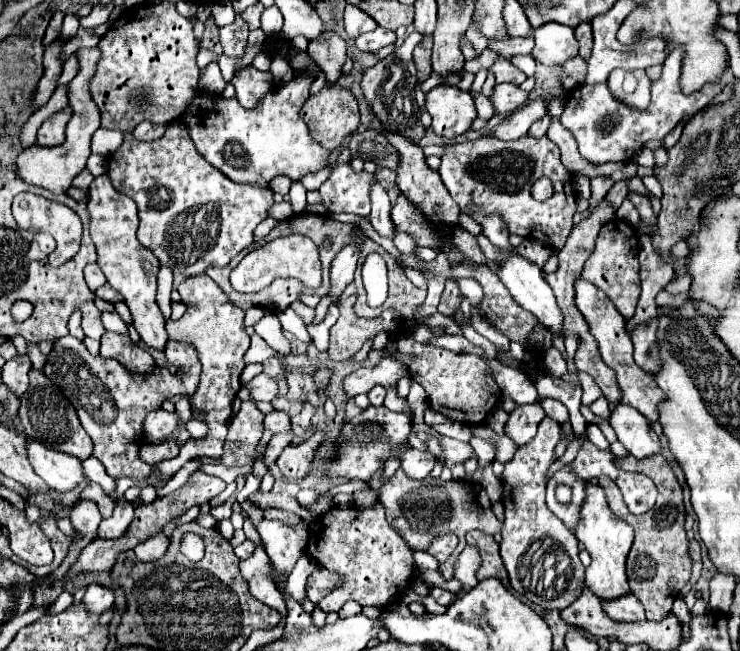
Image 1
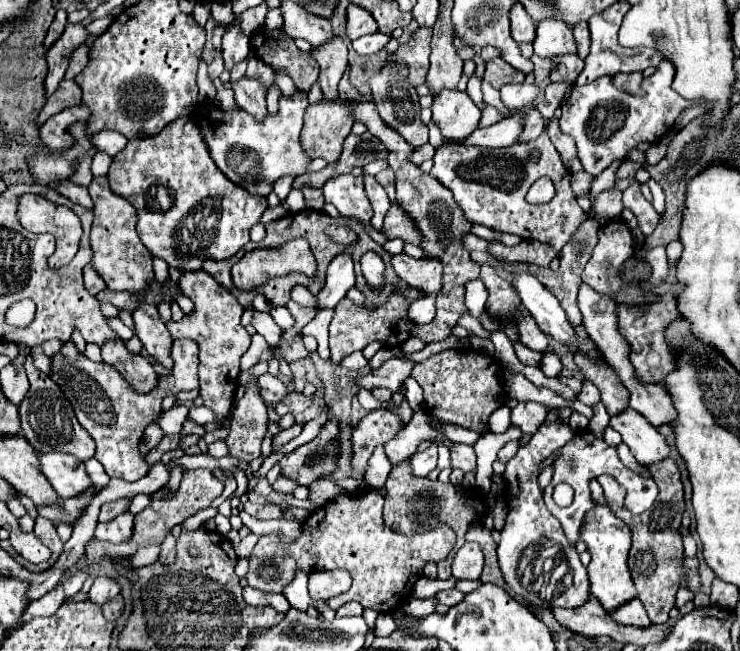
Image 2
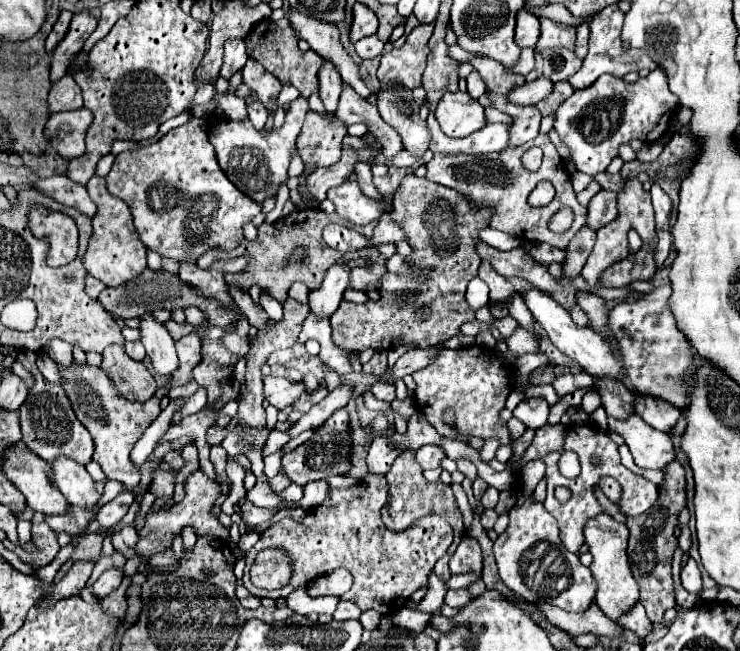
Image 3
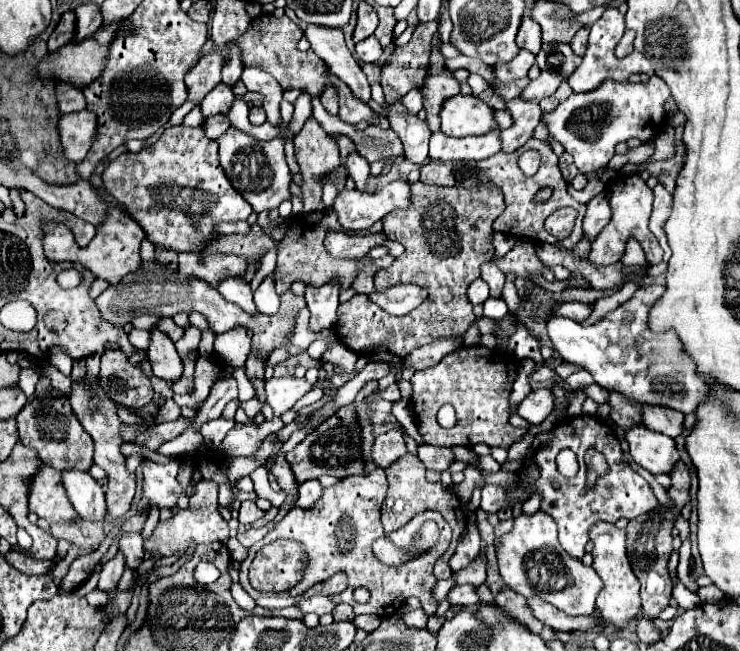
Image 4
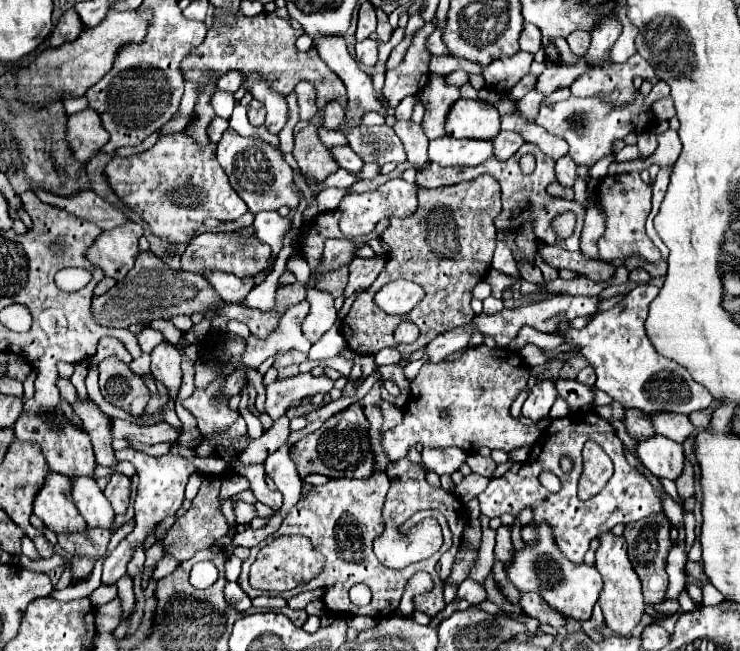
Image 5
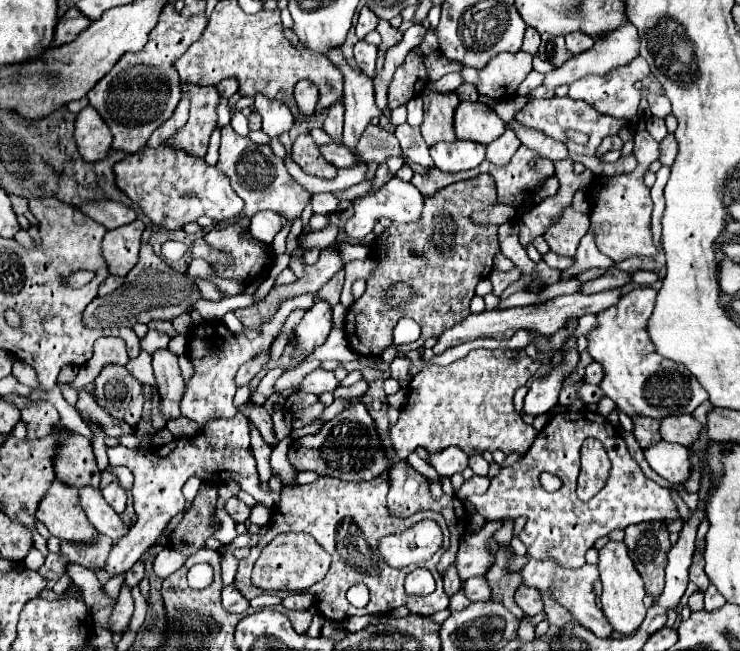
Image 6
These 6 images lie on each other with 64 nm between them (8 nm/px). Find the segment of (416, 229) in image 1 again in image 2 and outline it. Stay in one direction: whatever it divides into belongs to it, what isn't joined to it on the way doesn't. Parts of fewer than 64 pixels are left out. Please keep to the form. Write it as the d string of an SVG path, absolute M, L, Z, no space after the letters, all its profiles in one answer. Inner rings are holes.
M390 206L386 220L384 220L384 234L392 240L392 238L402 238L414 246L418 246L418 230L414 230L414 222L410 222L410 218L406 218L406 214L402 214L402 210L398 210L398 206Z

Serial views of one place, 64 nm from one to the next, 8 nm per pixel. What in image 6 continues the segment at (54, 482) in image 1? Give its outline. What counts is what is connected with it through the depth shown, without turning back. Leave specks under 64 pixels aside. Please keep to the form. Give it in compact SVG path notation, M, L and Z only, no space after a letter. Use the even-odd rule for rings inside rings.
M82 486L78 488L78 498L80 498L82 510L86 512L86 518L98 532L110 536L112 540L120 540L128 532L128 526L120 522L114 508L106 500L102 500L102 494L98 488Z

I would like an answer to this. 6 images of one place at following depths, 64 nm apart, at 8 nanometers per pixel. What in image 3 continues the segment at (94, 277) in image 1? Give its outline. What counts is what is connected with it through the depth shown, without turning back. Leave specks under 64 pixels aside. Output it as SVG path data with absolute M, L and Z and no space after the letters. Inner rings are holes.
M88 274L85 278L85 292L88 296L92 296L92 298L98 298L98 294L104 290L106 286L104 286L104 282L100 282L98 278L94 278L92 274Z

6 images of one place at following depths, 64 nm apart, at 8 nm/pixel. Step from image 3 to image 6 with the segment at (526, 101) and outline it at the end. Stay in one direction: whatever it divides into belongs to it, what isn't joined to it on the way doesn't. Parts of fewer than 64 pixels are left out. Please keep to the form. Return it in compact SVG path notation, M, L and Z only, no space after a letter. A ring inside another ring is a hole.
M628 20L618 26L612 34L608 34L606 38L598 40L590 50L586 50L584 54L578 54L574 58L570 58L568 62L564 62L560 68L554 68L552 72L548 72L544 76L544 86L548 90L556 90L558 86L562 84L572 84L576 82L578 78L586 76L586 74L606 74L608 70L616 68L616 66L624 66L628 62L632 62L636 56L638 56L638 48L640 48L640 42L638 42L638 30L634 24L630 24Z

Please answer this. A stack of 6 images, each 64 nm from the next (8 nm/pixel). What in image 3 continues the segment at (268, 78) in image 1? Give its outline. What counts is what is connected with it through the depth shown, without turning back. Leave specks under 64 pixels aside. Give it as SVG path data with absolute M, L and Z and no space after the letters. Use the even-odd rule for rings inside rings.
M246 92L246 94L244 94L244 102L246 102L246 108L248 108L248 118L250 118L250 122L252 122L256 128L264 128L266 118L268 118L268 112L266 112L264 104L256 98L254 92Z

